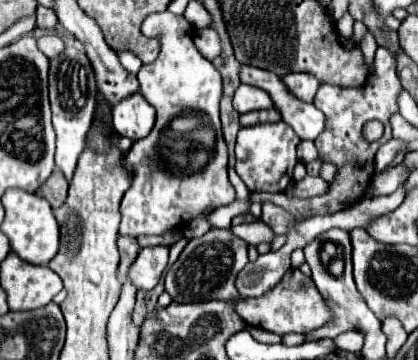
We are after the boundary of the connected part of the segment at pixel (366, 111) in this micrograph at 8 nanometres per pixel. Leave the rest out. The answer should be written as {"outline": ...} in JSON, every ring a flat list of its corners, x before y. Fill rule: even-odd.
{"outline":[[381,47,375,53,375,75,369,77,367,85,363,89,341,89,335,85,321,85,315,95,315,107,321,109,327,117,327,131,321,135,321,139,315,141,317,151,321,157,337,167,337,179,329,185,327,195,319,195,313,199,289,199,285,193,281,195,263,195,263,193,251,193,251,201,273,201,285,209,291,209,291,215,317,215,317,213,331,213,341,211,343,207,359,201,369,185,369,177,373,175,373,159,377,149,391,139,391,127,389,117,397,111,397,95,401,91,401,83,397,77,397,61,395,55],[369,121,381,121,385,127,385,133,377,141,367,141,363,137,363,127]]}

